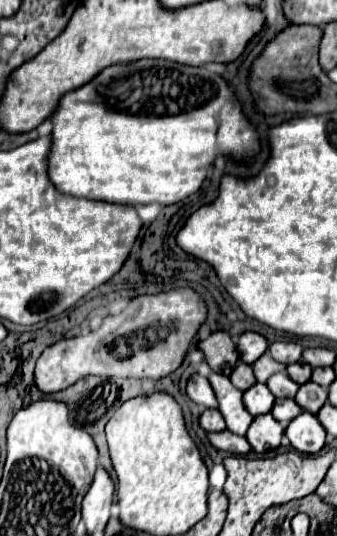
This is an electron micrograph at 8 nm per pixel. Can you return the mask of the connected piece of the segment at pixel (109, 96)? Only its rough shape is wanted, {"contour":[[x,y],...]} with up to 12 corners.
{"contour":[[107,67],[53,113],[67,195],[173,205],[255,125],[219,73]]}

